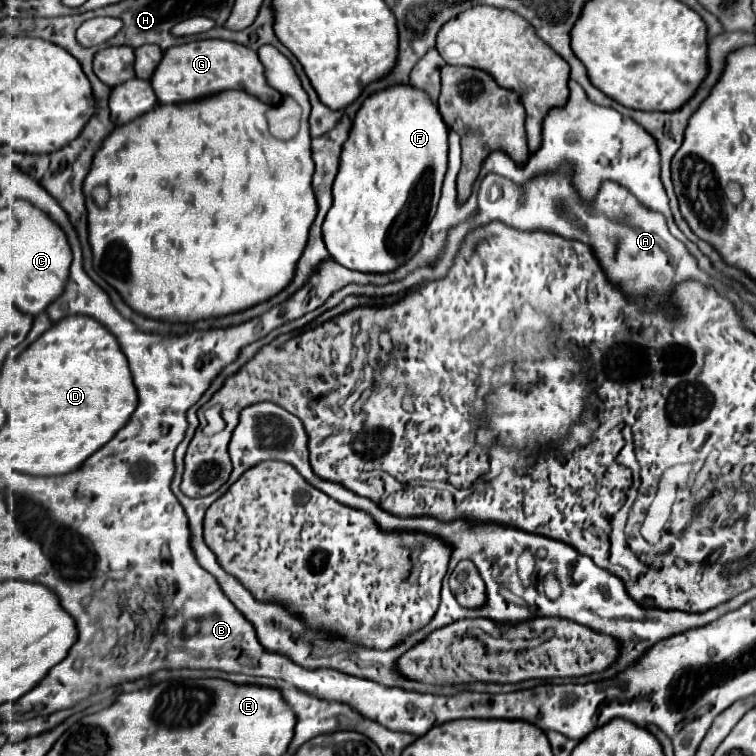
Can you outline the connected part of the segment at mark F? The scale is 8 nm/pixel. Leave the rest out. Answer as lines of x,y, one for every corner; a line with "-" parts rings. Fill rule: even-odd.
395,84
365,98
343,144
339,172
333,182
333,206
323,222
323,240
329,254
345,268
359,272
389,272
407,262
419,250
427,224
437,210
447,172
447,152
449,126
423,90
411,84

